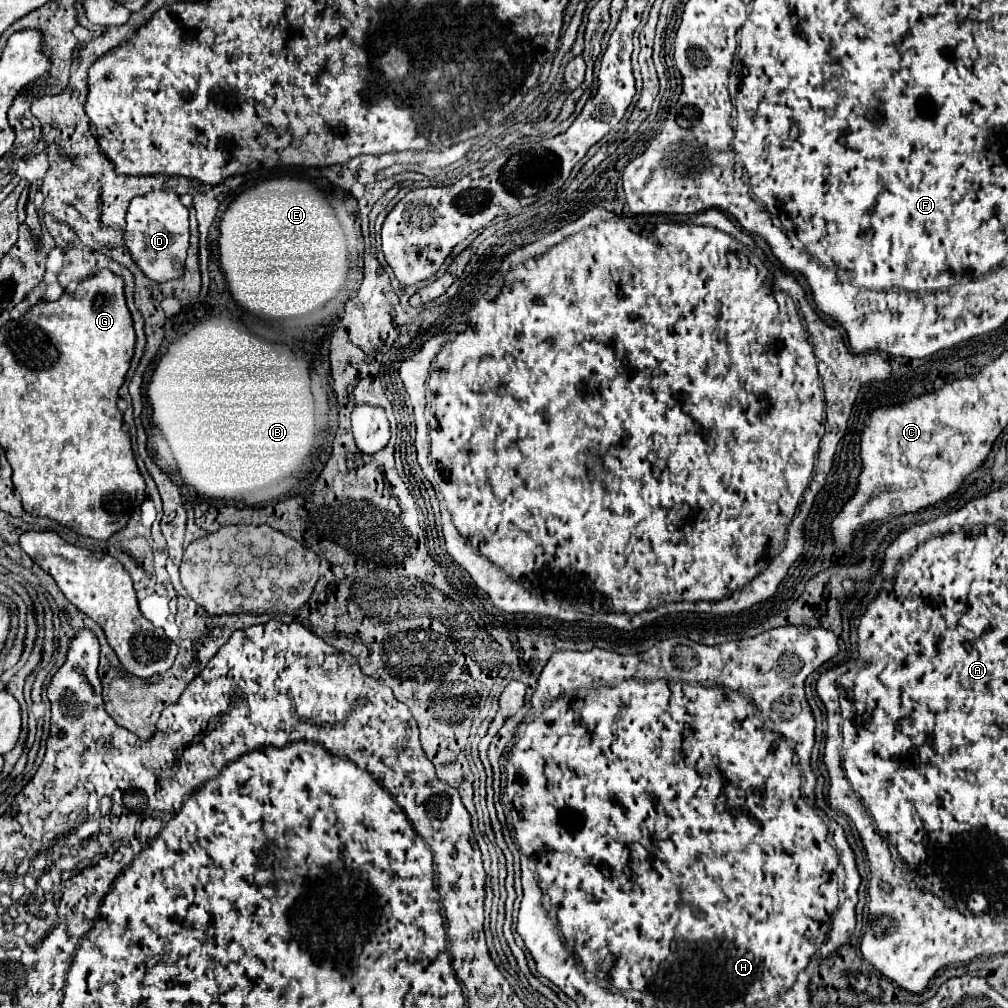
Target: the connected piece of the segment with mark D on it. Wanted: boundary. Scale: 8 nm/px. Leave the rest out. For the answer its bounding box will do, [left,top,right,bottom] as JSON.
[124,191,188,283]

